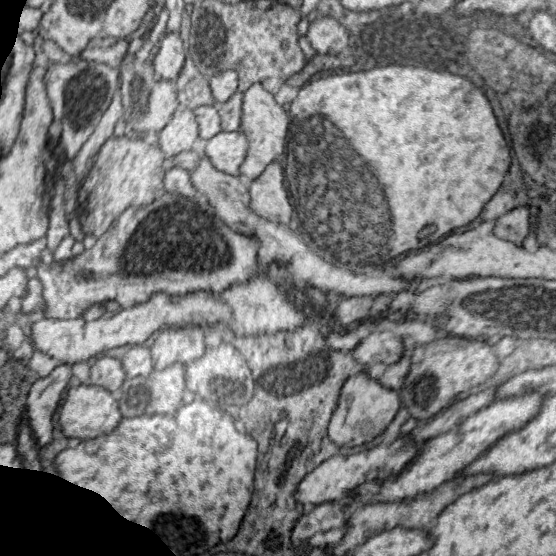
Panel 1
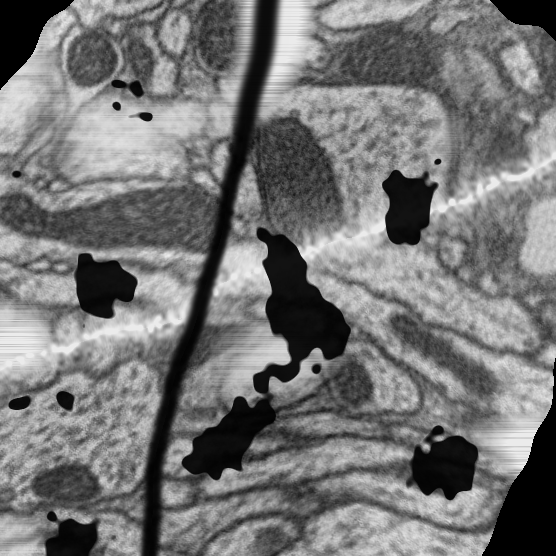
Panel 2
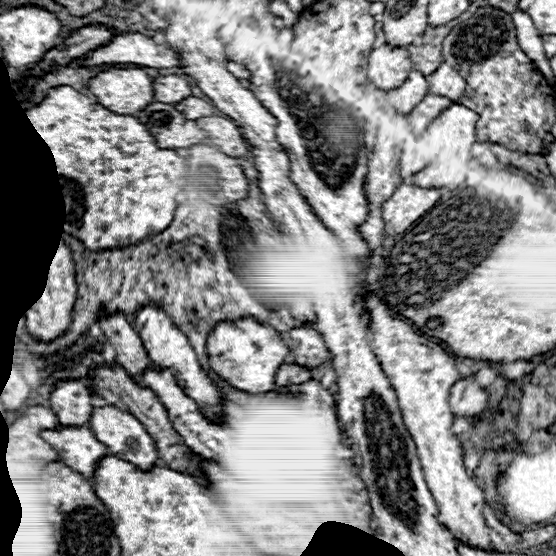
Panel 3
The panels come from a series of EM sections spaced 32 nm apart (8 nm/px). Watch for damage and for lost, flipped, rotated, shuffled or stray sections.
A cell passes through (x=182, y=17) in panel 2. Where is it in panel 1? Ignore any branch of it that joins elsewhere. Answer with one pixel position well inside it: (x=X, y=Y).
(x=168, y=62)

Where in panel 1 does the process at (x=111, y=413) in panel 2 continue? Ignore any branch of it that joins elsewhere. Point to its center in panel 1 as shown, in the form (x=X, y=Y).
(x=168, y=482)

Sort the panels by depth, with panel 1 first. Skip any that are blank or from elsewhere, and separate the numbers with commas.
1, 3, 2

